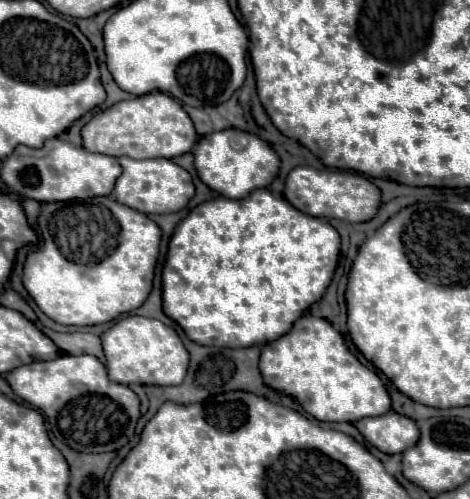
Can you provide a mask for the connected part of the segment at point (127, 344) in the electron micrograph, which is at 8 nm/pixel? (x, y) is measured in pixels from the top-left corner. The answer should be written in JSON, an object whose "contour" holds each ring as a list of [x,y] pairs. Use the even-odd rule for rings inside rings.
{"contour":[[[130,315],[102,335],[108,377],[122,385],[180,385],[188,369],[188,351],[178,333],[158,319]]]}

